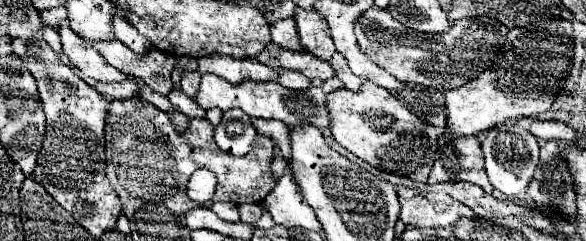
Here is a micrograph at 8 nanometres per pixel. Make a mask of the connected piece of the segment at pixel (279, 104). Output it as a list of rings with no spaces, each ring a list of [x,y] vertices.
[[[291,70],[281,71],[277,82],[243,80],[239,84],[231,84],[225,78],[219,78],[219,76],[213,76],[213,74],[205,74],[203,80],[201,80],[201,86],[199,86],[199,92],[195,96],[195,102],[203,110],[221,108],[225,112],[225,110],[231,110],[231,108],[241,108],[247,116],[275,118],[275,120],[285,122],[287,126],[299,126],[299,124],[313,124],[317,128],[327,128],[329,126],[329,114],[325,110],[325,94],[343,88],[343,83],[337,77],[330,78],[324,82],[321,86],[322,90],[321,88],[315,88],[315,86],[309,88],[311,82],[303,74],[297,74],[297,72],[291,72]]]

